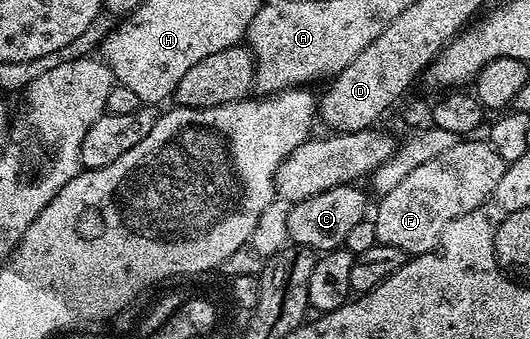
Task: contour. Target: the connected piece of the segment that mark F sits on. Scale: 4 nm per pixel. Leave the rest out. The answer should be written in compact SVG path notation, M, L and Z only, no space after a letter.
M467 137L458 141L453 149L448 149L445 153L440 153L431 161L426 161L423 165L402 178L400 182L389 193L385 193L378 200L379 208L374 208L373 218L377 229L377 244L401 249L404 256L414 257L424 255L436 250L439 246L439 239L443 235L445 225L473 209L477 209L481 204L487 202L487 198L497 189L497 181L507 172L509 164L492 149L490 142L479 140L479 137Z

